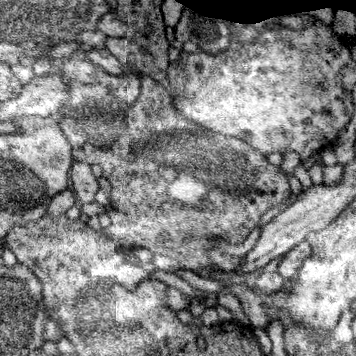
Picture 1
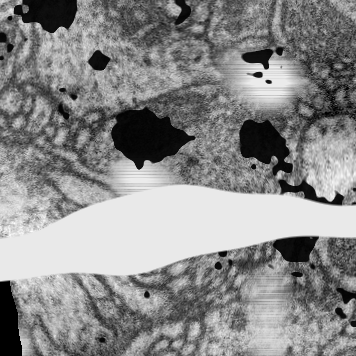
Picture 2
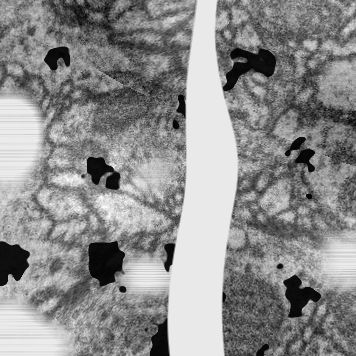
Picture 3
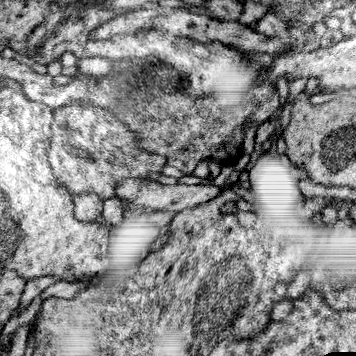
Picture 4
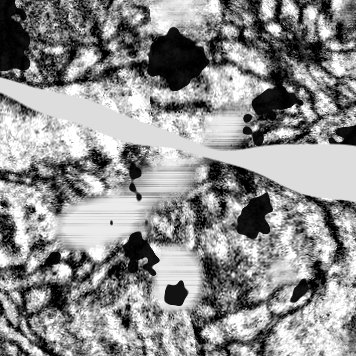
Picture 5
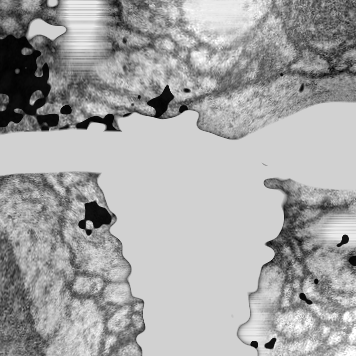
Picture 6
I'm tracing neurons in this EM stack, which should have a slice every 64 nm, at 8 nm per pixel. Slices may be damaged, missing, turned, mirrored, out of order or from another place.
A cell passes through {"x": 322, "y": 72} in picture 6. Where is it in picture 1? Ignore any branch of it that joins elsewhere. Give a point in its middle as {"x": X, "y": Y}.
{"x": 102, "y": 59}

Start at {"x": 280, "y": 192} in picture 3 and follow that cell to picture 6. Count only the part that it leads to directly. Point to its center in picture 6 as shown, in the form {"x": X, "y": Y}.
{"x": 267, "y": 284}

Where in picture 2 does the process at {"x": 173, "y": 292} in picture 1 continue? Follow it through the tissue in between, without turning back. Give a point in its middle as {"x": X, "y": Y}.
{"x": 194, "y": 331}

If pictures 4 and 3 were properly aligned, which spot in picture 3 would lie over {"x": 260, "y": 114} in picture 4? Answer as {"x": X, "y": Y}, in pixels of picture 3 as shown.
{"x": 278, "y": 143}

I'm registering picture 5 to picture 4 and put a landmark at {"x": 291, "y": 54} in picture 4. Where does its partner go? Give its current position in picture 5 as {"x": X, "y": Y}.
{"x": 71, "y": 89}

